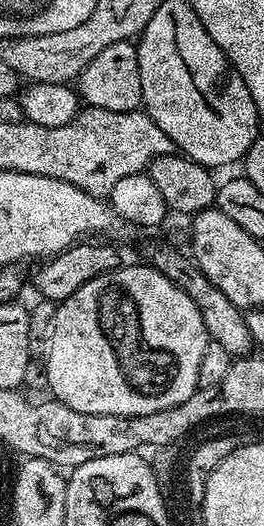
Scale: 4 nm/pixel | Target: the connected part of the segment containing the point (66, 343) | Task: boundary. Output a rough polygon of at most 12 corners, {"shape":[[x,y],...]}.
{"shape":[[122,265],[57,304],[48,390],[146,415],[198,391],[195,301]]}

